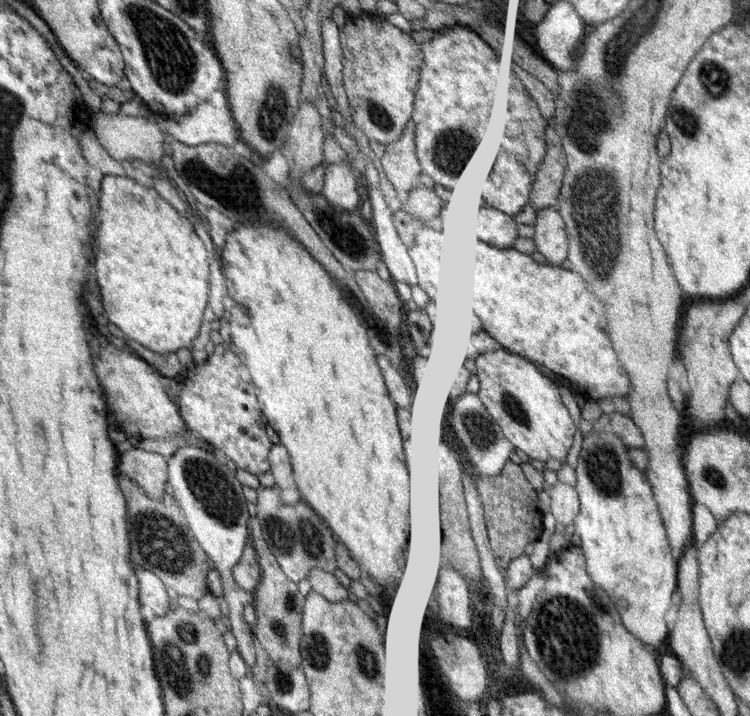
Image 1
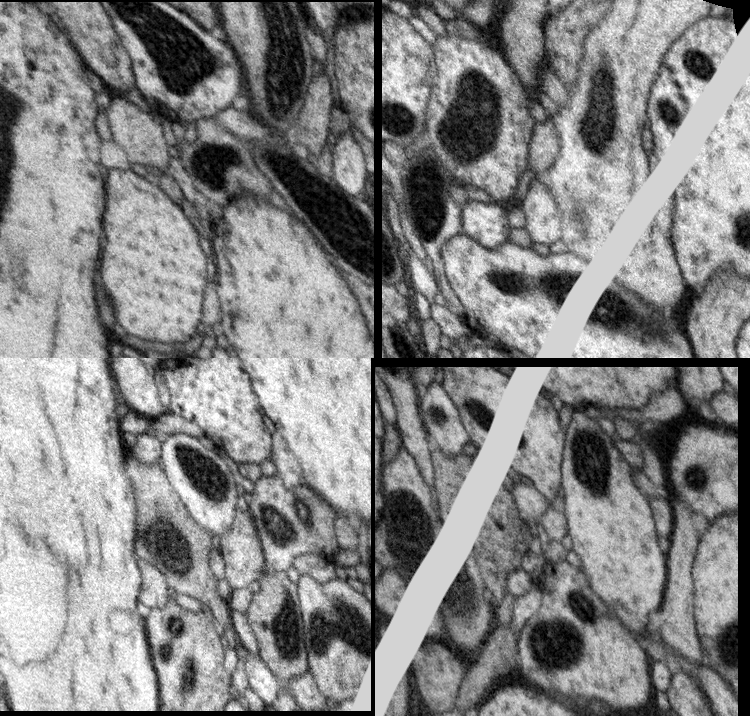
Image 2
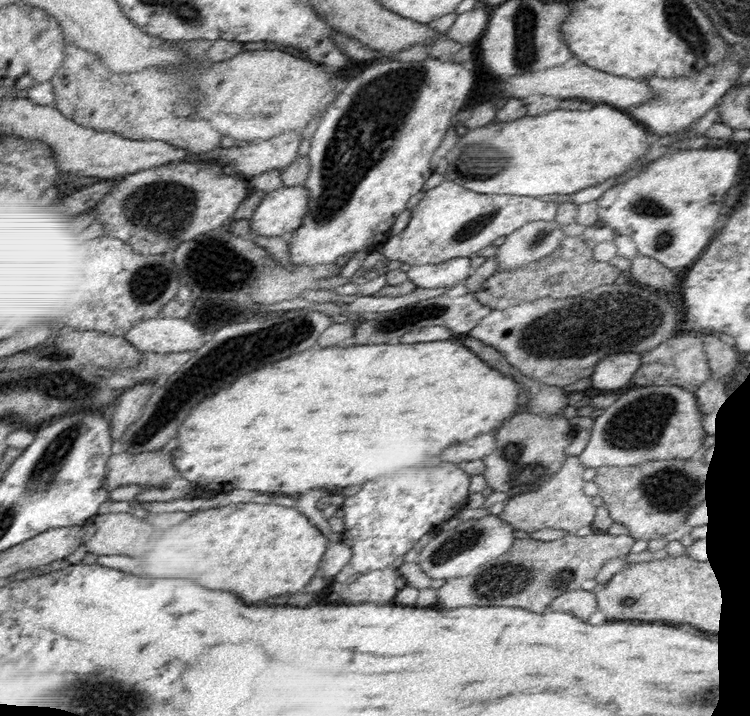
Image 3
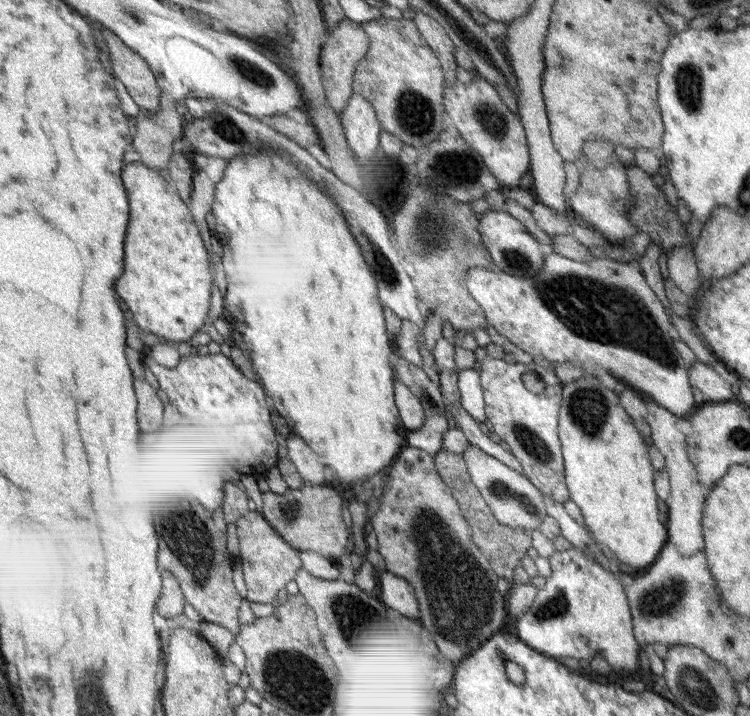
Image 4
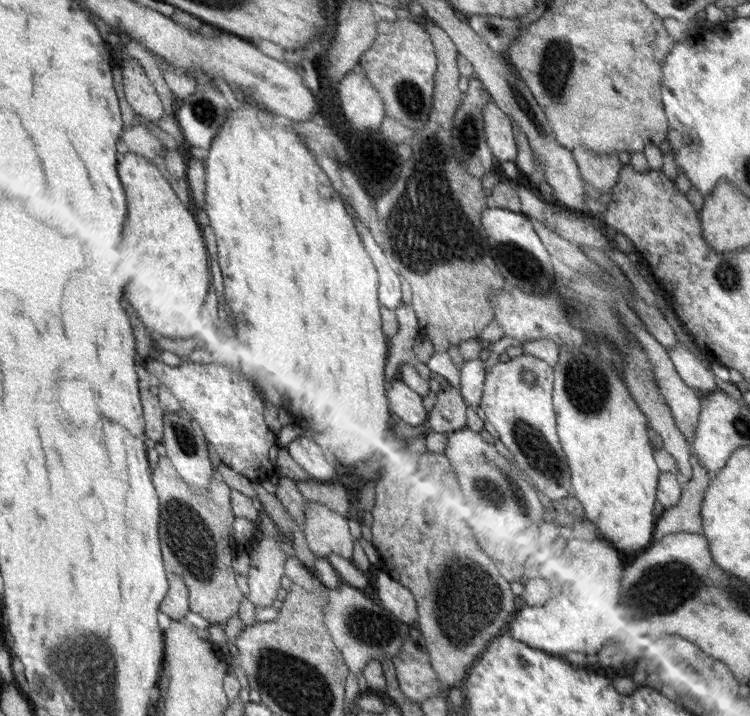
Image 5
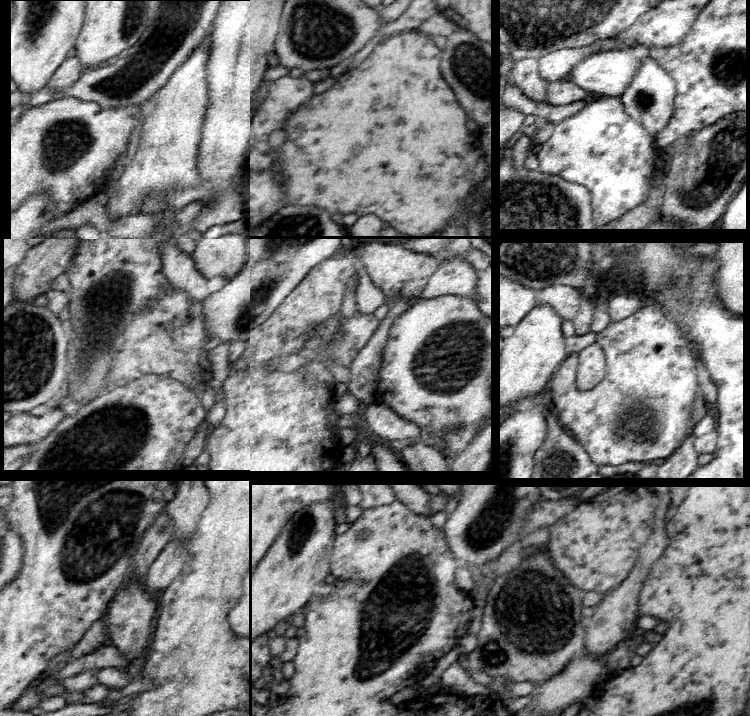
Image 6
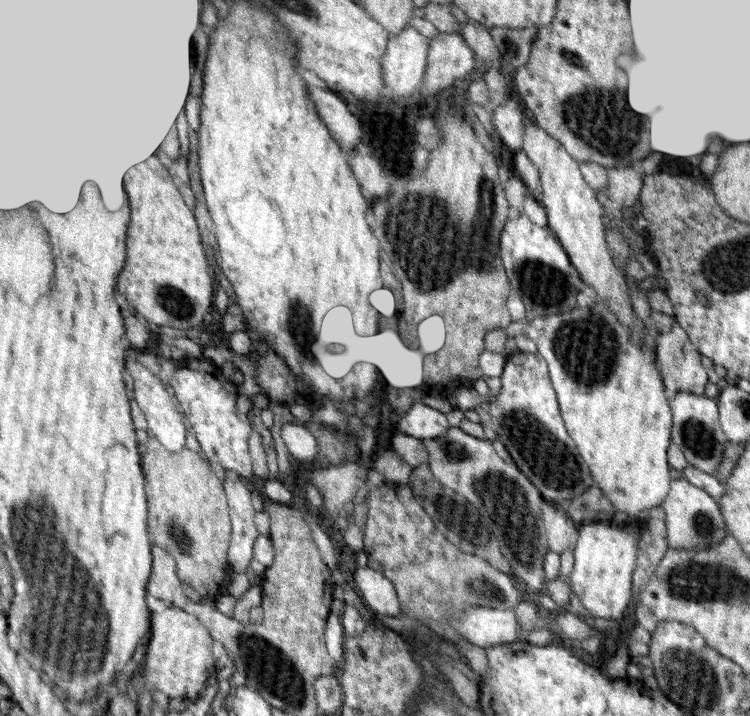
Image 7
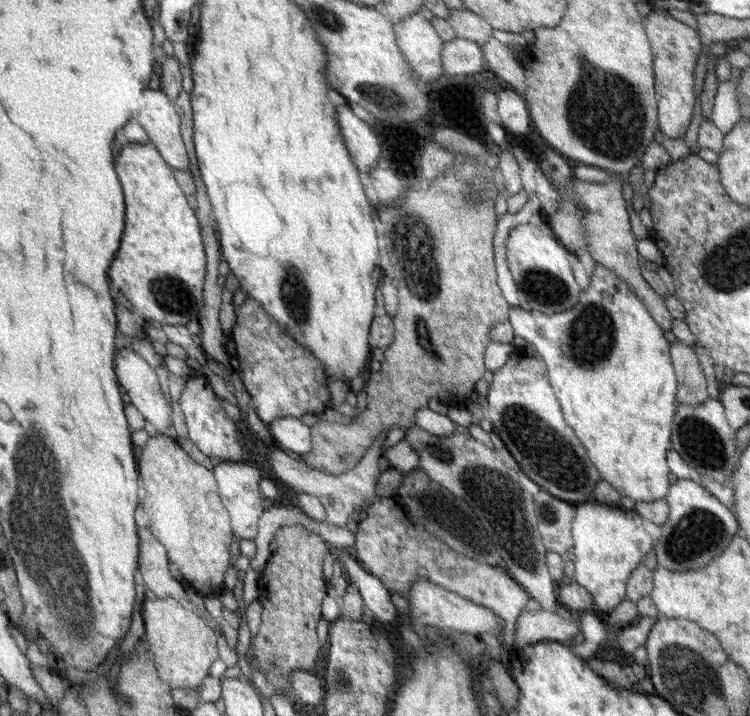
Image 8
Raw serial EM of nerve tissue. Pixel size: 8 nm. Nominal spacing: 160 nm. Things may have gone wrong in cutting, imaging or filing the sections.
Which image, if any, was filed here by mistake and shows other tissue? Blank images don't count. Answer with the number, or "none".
6

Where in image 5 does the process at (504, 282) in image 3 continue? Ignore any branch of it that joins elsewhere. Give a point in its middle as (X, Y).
(512, 551)

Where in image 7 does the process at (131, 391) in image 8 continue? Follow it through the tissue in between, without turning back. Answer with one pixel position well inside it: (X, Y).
(165, 424)

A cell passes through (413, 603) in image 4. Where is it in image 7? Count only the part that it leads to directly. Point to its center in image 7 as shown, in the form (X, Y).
(377, 592)

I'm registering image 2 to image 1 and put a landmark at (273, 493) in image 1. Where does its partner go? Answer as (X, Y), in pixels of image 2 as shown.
(271, 483)

